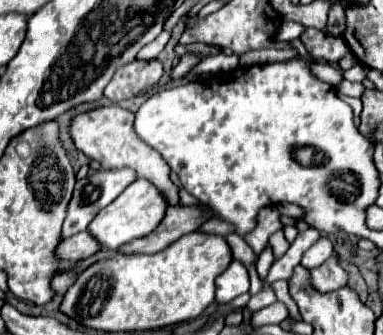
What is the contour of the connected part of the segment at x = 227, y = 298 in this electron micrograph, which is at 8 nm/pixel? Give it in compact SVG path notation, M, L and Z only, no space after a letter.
M232 260L228 270L224 270L216 278L216 303L227 304L234 298L246 293L250 288L250 280L246 266L240 260Z

